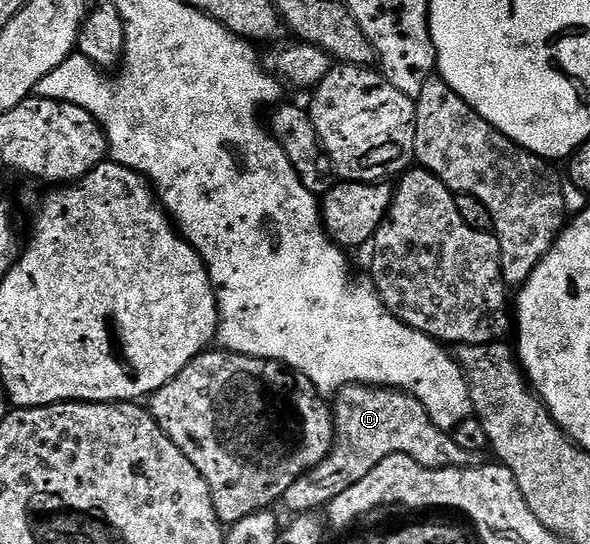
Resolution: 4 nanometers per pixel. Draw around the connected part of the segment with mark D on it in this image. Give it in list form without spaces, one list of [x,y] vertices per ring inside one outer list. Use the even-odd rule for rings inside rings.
[[[351,383],[340,389],[335,400],[334,419],[339,436],[338,443],[315,470],[309,472],[307,476],[301,476],[294,482],[294,486],[290,486],[290,490],[286,490],[282,504],[283,507],[288,507],[292,514],[323,509],[331,504],[334,498],[338,498],[342,490],[350,490],[354,482],[362,482],[366,474],[370,474],[380,462],[394,454],[406,454],[427,468],[479,468],[482,463],[481,453],[462,450],[455,435],[438,427],[430,418],[430,414],[426,414],[426,406],[422,406],[422,402],[418,402],[418,398],[414,398],[409,392]]]

